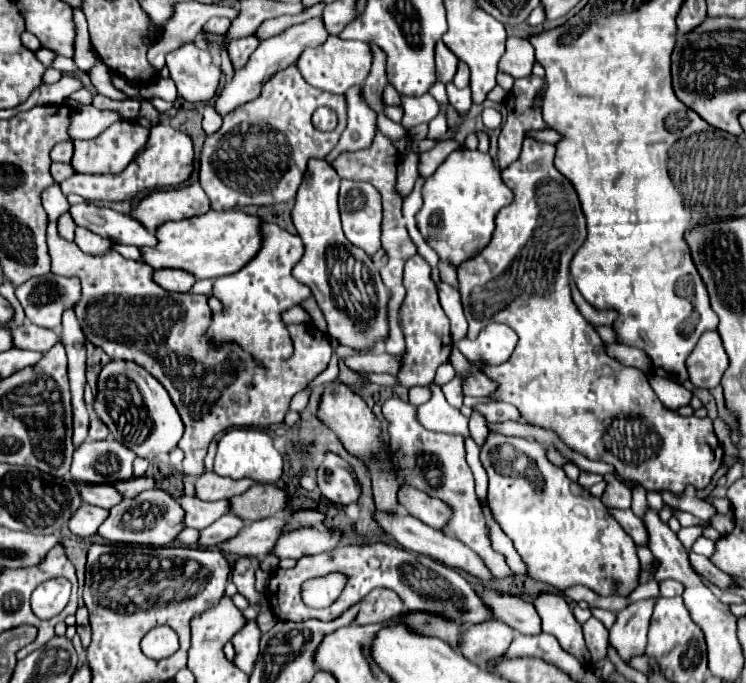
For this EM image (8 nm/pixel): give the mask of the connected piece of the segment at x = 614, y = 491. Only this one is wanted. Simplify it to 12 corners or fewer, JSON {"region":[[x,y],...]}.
{"region":[[614,474],[600,496],[610,510],[628,510],[632,492]]}

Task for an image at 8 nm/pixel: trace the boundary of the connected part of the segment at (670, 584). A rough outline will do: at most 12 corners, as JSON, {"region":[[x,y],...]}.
{"region":[[676,580],[660,582],[662,596],[680,596],[682,586]]}

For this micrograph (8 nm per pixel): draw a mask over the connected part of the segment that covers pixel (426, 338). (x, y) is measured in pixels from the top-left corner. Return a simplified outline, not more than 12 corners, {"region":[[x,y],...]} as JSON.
{"region":[[404,266],[398,384],[426,386],[452,350],[432,268]]}

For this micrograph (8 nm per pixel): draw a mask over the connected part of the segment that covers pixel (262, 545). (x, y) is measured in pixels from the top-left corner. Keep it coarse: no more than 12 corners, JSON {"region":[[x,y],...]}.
{"region":[[284,516],[248,522],[216,548],[262,558],[276,544]]}

